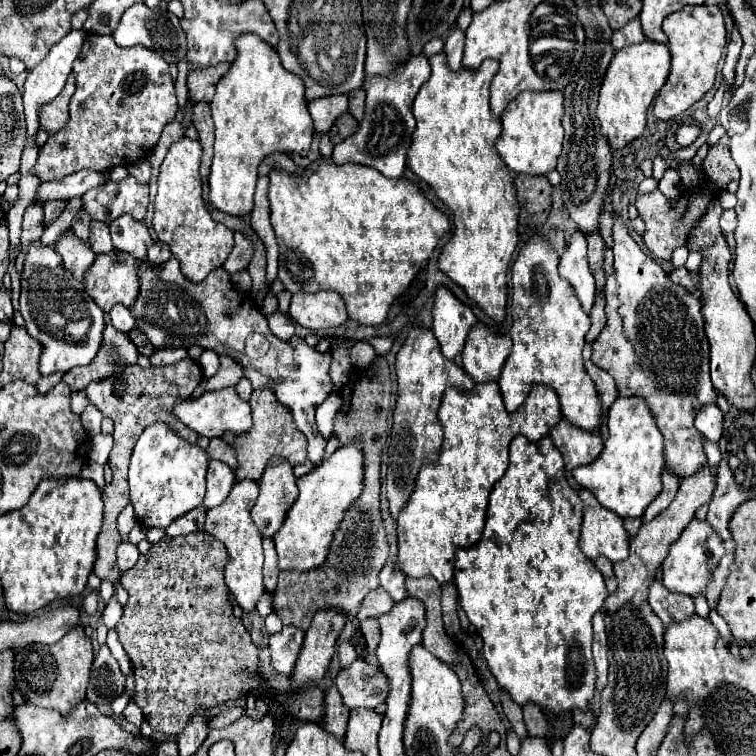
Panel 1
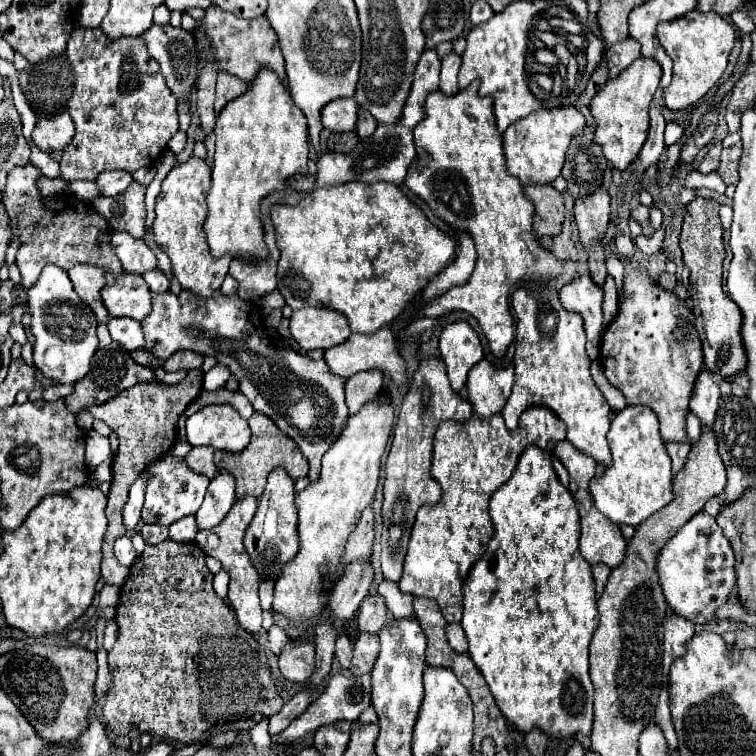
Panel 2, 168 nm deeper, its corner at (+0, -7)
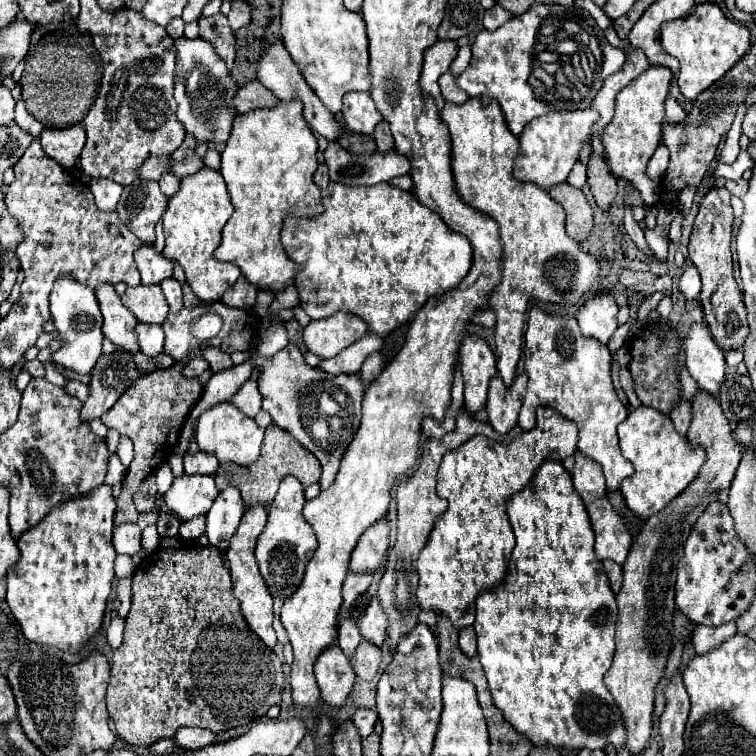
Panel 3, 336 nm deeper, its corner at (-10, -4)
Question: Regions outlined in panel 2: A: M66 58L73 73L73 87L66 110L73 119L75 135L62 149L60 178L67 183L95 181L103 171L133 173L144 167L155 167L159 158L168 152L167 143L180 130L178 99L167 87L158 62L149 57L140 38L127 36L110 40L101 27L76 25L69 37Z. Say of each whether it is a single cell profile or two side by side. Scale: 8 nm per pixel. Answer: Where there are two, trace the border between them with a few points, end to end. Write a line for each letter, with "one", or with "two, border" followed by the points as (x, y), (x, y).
A: one

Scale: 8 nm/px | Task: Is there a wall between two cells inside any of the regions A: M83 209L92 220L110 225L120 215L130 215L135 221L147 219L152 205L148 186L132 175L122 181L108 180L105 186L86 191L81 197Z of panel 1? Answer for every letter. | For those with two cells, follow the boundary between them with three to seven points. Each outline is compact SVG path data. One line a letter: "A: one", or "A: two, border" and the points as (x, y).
A: one

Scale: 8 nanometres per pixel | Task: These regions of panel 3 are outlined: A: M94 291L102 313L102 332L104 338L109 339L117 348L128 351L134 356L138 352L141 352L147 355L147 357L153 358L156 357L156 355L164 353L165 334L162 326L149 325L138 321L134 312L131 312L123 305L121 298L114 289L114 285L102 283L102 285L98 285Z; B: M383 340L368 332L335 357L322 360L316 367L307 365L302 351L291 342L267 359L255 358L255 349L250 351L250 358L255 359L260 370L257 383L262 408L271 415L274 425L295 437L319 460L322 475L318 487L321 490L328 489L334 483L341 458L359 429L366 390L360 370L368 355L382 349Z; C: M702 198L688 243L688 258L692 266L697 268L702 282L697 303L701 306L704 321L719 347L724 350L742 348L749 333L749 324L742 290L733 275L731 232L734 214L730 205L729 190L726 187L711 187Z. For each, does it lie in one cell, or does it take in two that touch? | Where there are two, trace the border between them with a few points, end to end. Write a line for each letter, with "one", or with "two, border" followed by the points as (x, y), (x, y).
A: two, border (139, 321), (136, 325), (135, 333), (140, 351)
B: two, border (315, 368), (331, 374), (350, 373), (359, 370)
C: one

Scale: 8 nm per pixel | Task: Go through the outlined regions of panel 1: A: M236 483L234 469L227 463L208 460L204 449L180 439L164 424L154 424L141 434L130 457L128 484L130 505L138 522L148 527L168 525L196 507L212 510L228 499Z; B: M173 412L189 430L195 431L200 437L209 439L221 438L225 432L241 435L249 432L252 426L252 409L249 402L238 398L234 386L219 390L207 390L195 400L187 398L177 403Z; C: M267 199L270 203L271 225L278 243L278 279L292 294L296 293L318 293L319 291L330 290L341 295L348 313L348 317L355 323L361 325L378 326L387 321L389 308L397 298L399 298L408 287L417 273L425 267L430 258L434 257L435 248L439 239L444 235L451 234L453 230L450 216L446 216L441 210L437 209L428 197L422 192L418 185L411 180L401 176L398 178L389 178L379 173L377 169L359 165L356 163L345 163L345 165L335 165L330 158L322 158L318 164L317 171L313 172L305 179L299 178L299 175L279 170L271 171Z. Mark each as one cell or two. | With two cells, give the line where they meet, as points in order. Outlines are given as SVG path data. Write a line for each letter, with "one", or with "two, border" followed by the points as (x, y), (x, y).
A: two, border (208, 460), (205, 473), (205, 494), (202, 505)
B: one
C: one

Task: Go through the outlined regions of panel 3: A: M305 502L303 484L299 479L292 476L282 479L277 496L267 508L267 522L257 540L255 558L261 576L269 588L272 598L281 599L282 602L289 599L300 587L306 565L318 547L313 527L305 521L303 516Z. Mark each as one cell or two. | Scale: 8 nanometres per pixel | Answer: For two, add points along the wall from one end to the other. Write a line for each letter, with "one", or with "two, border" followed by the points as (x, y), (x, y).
A: one

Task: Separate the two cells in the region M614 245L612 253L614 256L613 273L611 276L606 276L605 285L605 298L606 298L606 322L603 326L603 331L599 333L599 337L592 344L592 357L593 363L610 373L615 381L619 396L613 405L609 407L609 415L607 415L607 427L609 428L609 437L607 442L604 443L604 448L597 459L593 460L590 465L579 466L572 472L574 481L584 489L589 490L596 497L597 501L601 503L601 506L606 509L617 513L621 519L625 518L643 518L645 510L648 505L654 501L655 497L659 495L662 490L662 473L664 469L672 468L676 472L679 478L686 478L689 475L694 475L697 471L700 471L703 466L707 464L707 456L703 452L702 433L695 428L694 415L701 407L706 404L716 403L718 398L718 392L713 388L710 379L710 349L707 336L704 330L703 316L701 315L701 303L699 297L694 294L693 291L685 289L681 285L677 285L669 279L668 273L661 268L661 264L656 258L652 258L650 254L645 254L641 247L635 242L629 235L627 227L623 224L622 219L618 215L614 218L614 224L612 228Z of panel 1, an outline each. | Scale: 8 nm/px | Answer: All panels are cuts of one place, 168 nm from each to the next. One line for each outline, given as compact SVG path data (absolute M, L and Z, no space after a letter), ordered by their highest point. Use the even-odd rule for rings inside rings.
M619 215L614 218L612 233L613 273L606 276L604 289L606 322L592 344L591 360L613 376L619 396L645 399L662 433L666 469L672 468L679 478L686 478L707 464L702 445L704 436L695 428L694 415L704 405L716 403L718 398L710 379L710 349L701 315L702 306L699 297L691 295L693 291L673 283L660 262L642 251Z
M618 397L609 407L609 437L597 459L572 472L574 481L596 497L601 506L617 513L621 519L643 518L648 505L662 490L662 473L666 469L664 440L648 403L641 397Z

